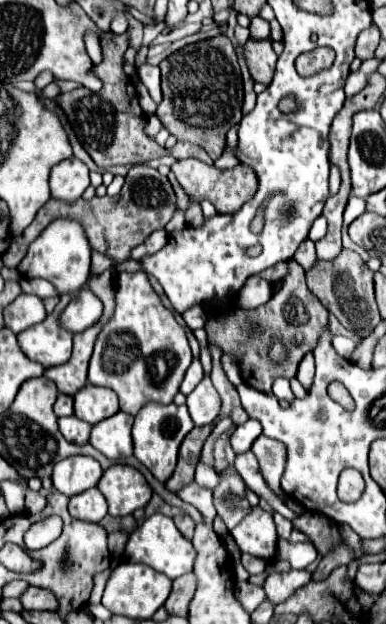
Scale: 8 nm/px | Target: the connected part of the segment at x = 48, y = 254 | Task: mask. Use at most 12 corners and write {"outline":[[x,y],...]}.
{"outline":[[57,219],[19,263],[59,295],[83,289],[91,245],[81,223]]}

